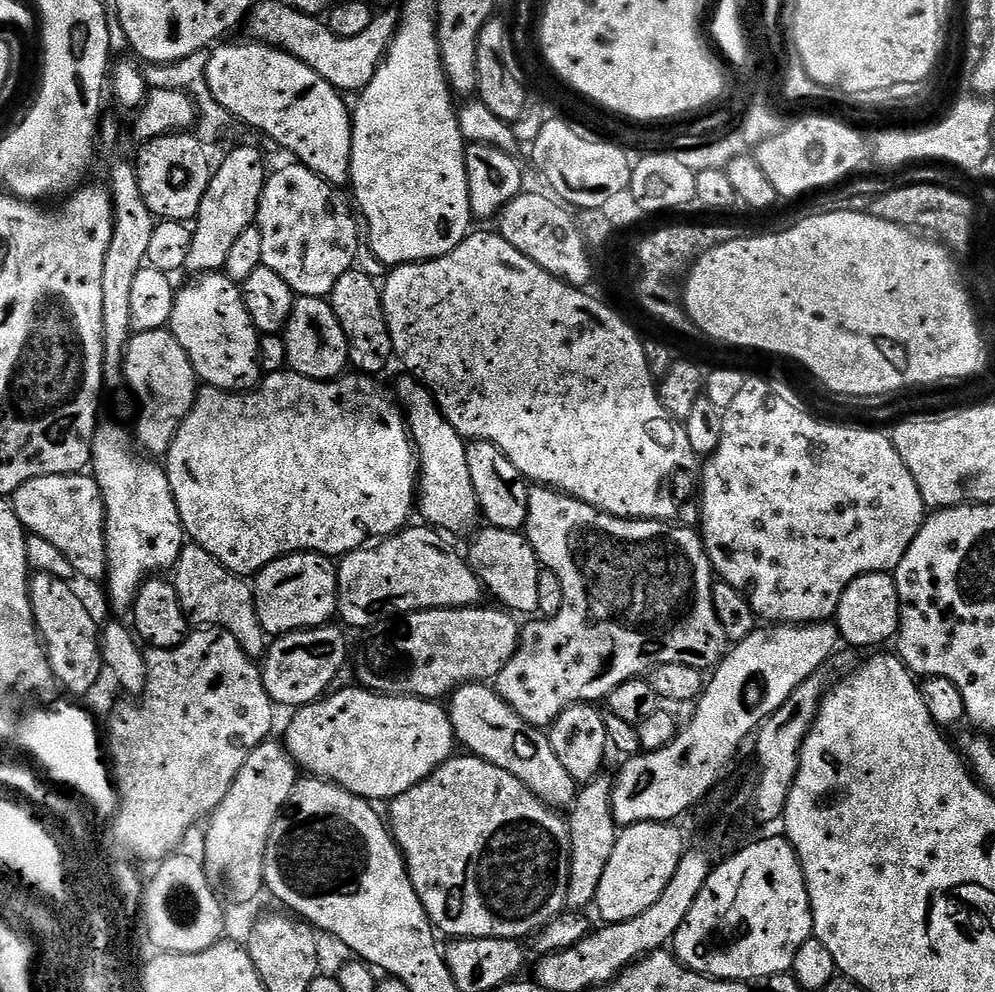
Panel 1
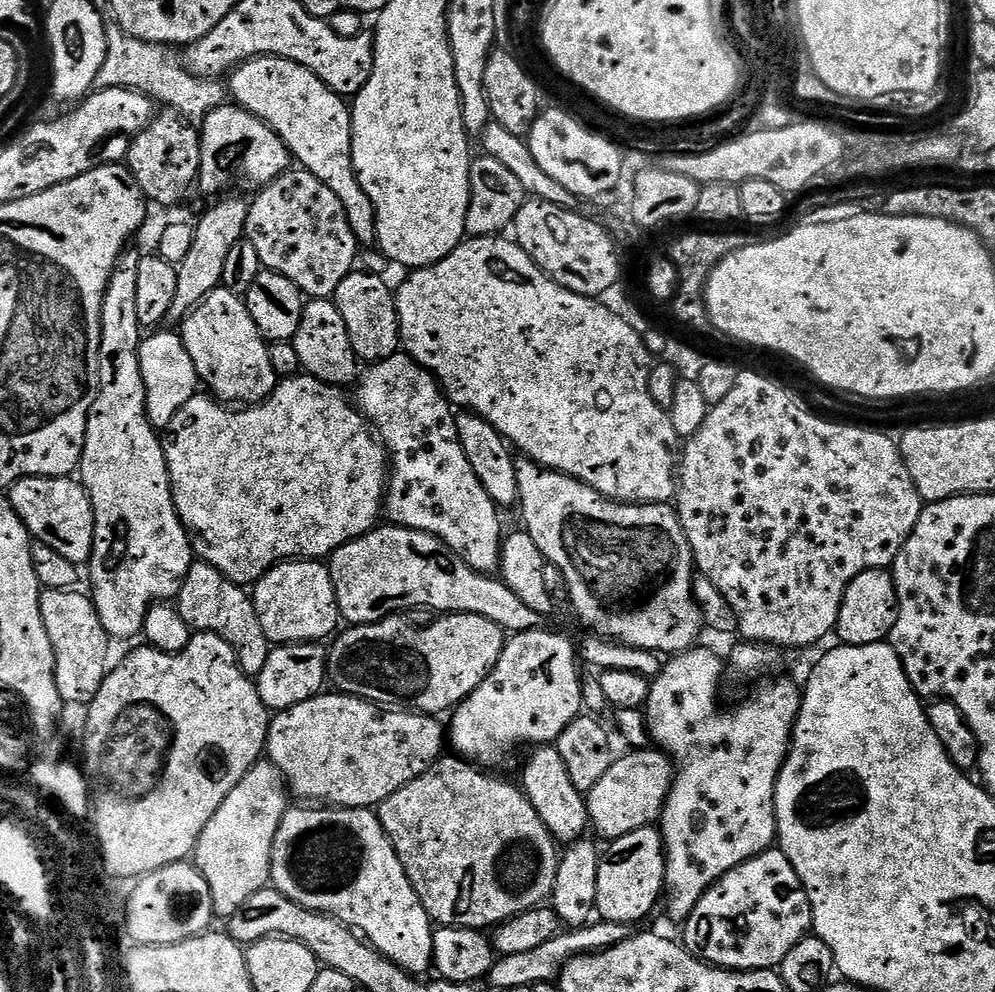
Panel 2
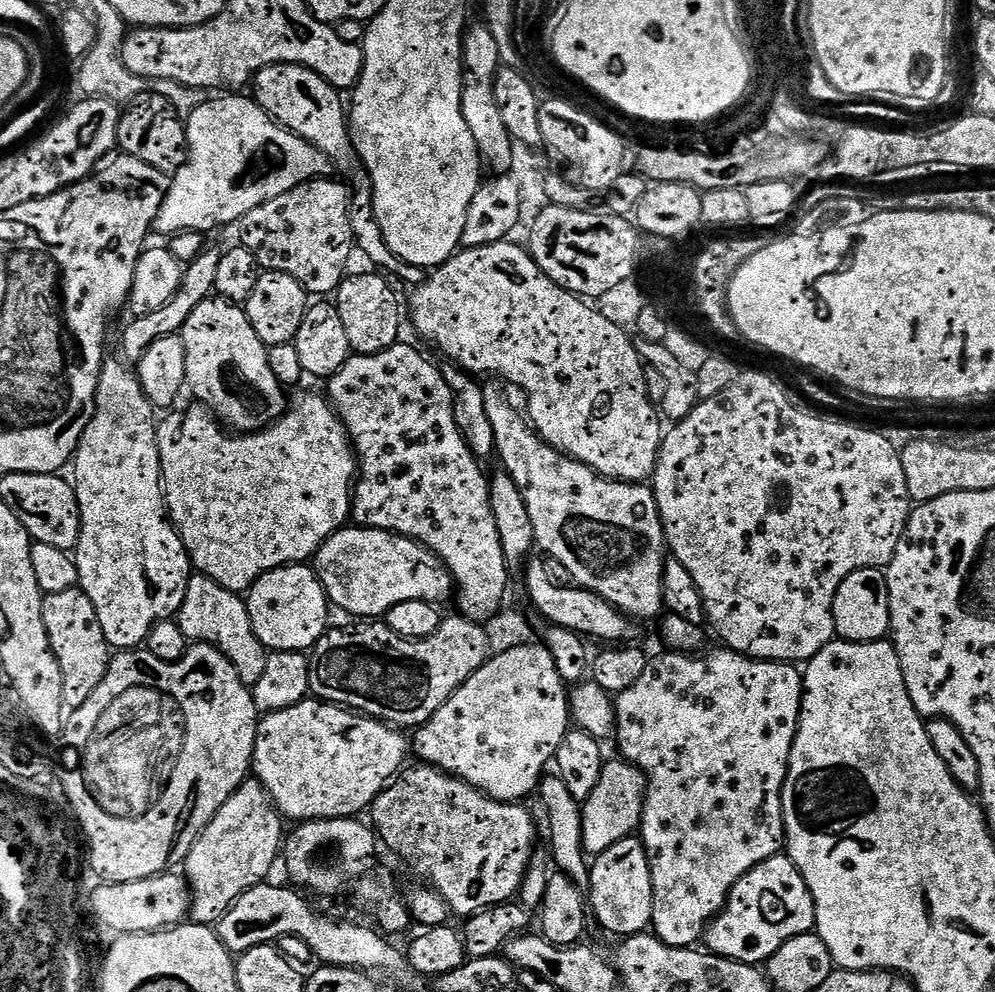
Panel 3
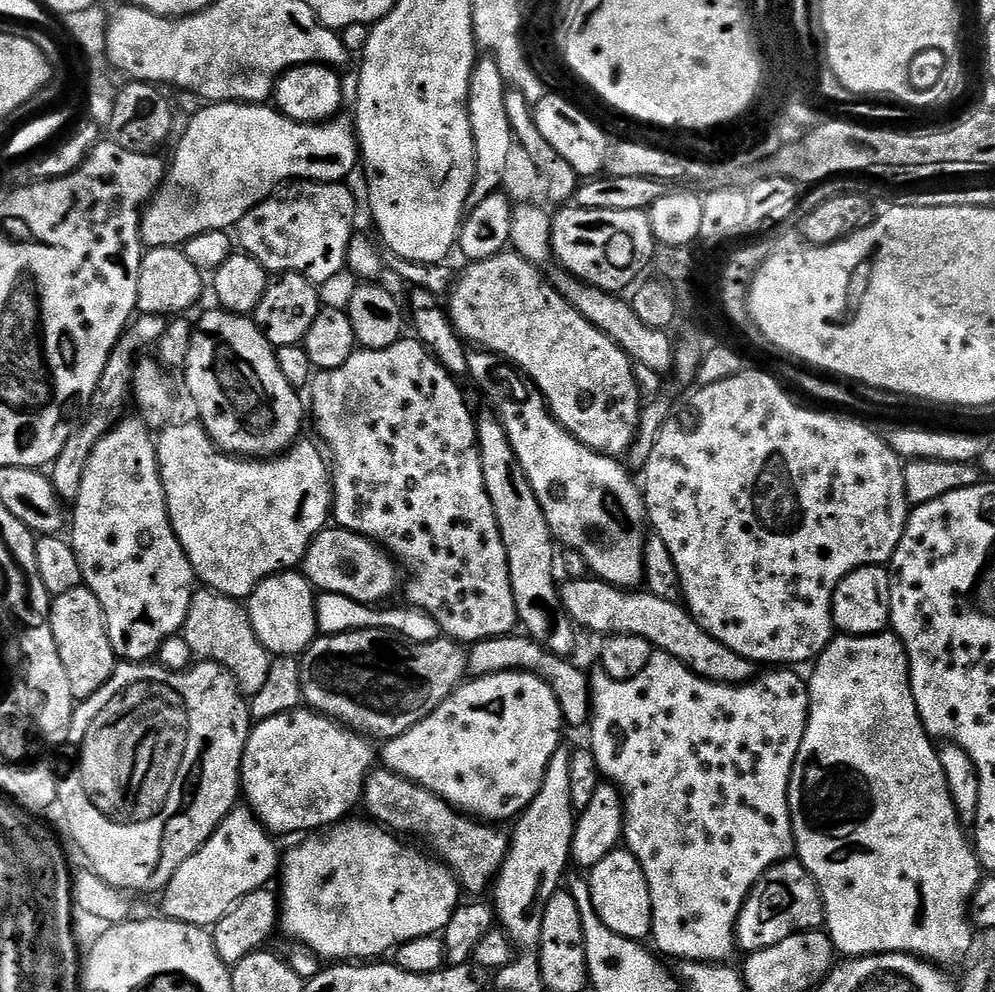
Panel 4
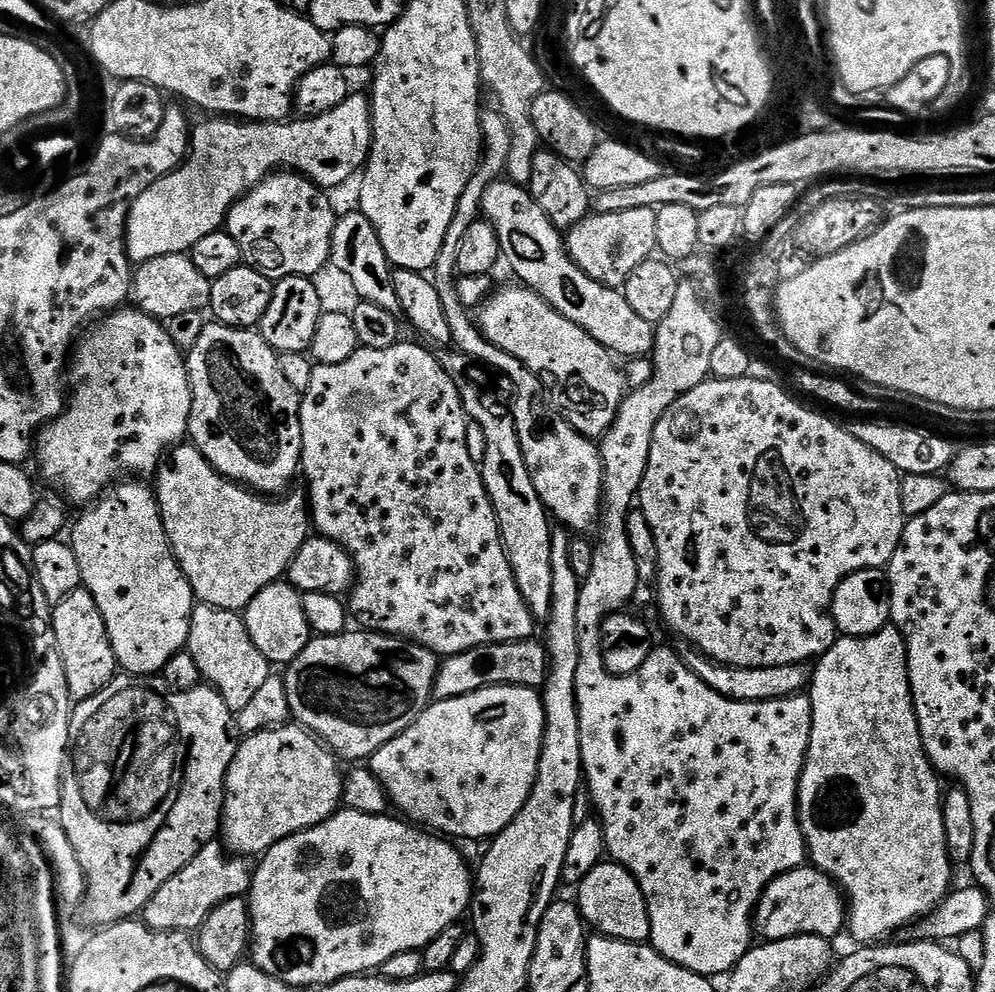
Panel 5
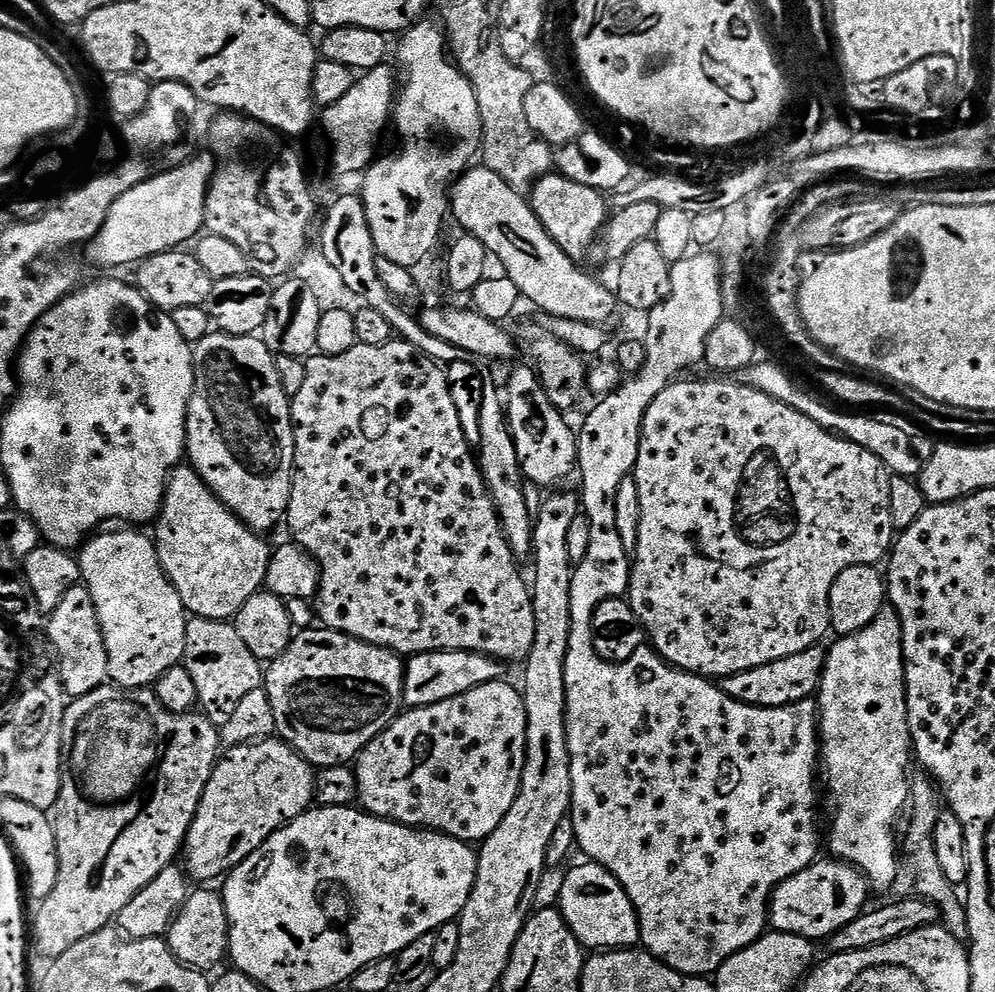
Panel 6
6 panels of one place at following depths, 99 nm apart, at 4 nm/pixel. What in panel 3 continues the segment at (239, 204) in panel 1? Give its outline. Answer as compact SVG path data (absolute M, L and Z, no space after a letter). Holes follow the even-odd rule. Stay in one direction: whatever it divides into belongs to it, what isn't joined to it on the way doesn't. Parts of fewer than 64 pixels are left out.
M212 246L205 247L204 253L185 267L184 281L178 290L178 294L174 294L174 298L170 298L170 302L166 302L166 306L162 306L162 310L154 310L154 314L146 314L145 316L129 319L130 322L124 330L123 359L133 366L139 365L140 361L146 358L150 346L154 342L158 342L158 338L166 338L167 336L183 333L186 326L186 318L190 318L190 314L194 314L194 309L203 300L209 299L216 292L218 262L221 255L221 249L218 250L212 248Z

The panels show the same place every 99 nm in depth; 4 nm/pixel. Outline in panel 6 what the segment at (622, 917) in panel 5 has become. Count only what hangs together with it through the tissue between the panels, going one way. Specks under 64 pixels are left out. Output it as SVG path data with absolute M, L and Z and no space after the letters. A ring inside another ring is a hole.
M583 862L577 868L569 867L565 876L560 895L559 909L564 915L564 921L578 938L578 942L588 950L632 950L640 944L640 920L636 916L636 907L630 902L626 890L614 878L614 874L607 872L601 864Z

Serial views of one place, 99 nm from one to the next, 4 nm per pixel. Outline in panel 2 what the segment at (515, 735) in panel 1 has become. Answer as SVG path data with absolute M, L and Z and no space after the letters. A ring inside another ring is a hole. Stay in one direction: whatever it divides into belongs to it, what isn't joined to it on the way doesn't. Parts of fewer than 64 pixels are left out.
M545 745L535 747L524 768L524 784L522 783L522 790L527 796L528 800L538 812L538 816L542 818L543 824L550 830L557 843L569 844L575 840L581 839L585 835L585 828L589 827L590 819L588 817L588 808L583 793L579 792L572 784L566 764L562 760L557 747L553 745Z

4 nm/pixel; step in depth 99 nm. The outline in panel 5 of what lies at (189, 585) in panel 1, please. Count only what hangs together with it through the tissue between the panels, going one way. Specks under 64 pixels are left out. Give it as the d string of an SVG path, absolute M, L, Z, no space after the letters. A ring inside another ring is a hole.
M197 603L193 607L192 625L190 626L186 650L194 658L195 664L198 665L201 677L216 689L217 694L222 698L222 702L226 702L226 706L233 714L241 712L254 699L255 692L266 682L266 678L273 675L274 672L273 665L269 664L268 659L262 654L262 650L258 650L258 646L254 646L254 642L250 638L250 630L246 630L243 615L239 612L215 608L209 604Z

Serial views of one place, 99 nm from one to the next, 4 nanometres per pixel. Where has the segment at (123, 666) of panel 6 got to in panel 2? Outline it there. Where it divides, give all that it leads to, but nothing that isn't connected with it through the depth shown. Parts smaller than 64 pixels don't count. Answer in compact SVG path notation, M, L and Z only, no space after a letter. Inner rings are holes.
M125 250L118 258L114 270L110 274L110 282L106 286L106 294L102 298L102 310L100 311L100 345L98 346L98 394L94 398L94 406L90 406L90 414L86 422L86 442L82 450L82 458L78 469L79 483L83 484L88 492L88 497L94 510L94 546L92 557L86 565L86 580L92 583L90 595L94 606L98 610L98 618L102 618L102 626L108 631L109 637L120 640L128 640L131 636L139 637L144 630L146 614L155 604L175 601L180 595L180 587L194 563L192 543L188 540L188 532L184 528L180 516L176 513L176 503L172 497L172 489L168 483L168 467L164 457L164 445L157 429L153 428L148 417L146 406L146 386L142 378L142 366L140 365L140 341L142 329L138 322L138 262L141 258L139 251Z

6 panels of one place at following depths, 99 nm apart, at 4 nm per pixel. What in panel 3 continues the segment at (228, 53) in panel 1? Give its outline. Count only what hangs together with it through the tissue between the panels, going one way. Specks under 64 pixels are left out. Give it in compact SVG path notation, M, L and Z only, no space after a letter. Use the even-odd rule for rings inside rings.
M275 64L263 68L256 75L255 88L256 103L261 104L283 128L290 129L294 135L301 136L303 140L322 150L322 154L326 154L332 160L333 169L337 173L341 172L339 175L350 185L348 213L355 247L359 251L361 248L377 264L377 269L385 268L380 270L385 273L393 272L398 279L405 280L406 283L412 284L411 286L423 284L426 279L425 269L399 260L390 250L390 246L386 246L382 226L378 226L378 218L374 214L372 179L352 144L350 116L346 111L345 101L344 104L340 101L341 93L338 89L330 81L323 80L313 68L304 68L301 64Z

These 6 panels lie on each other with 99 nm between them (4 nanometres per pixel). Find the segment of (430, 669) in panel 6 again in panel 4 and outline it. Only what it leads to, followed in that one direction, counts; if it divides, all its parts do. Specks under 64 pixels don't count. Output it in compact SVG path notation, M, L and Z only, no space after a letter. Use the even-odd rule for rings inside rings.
M509 634L495 636L489 640L479 640L471 645L466 652L466 672L469 677L489 676L490 674L502 674L503 672L532 672L541 676L554 690L554 694L560 703L560 709L564 712L564 722L569 729L580 728L589 723L592 711L592 694L590 680L583 676L572 665L571 659L556 656L548 652L544 647L527 634Z

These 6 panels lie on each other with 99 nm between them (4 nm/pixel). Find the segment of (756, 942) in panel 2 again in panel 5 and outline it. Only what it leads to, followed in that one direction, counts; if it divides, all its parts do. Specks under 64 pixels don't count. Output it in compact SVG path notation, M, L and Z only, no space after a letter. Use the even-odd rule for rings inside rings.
M801 866L774 878L756 905L754 928L765 941L791 936L821 936L832 940L846 928L846 897L836 881L815 866Z

